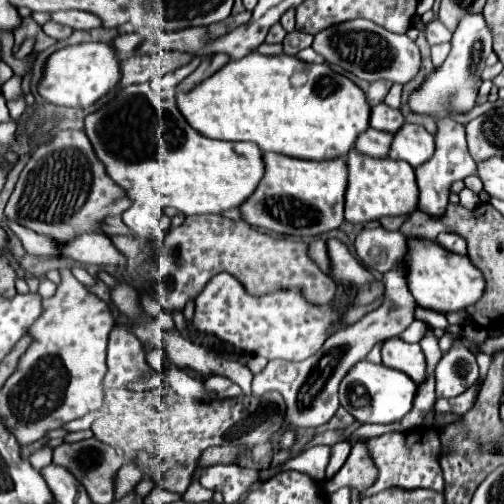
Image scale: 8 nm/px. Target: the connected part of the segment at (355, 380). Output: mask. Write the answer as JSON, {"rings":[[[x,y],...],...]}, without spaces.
{"rings":[[[358,362],[350,374],[340,384],[340,404],[358,420],[358,422],[376,422],[376,424],[394,424],[400,422],[414,406],[416,398],[414,382],[400,370],[392,370],[382,364]]]}

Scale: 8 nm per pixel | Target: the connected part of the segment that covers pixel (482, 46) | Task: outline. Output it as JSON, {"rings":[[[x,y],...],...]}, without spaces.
{"rings":[[[482,14],[464,16],[454,32],[452,52],[448,54],[444,64],[434,68],[422,80],[422,84],[410,92],[410,96],[408,96],[410,110],[414,114],[432,116],[436,120],[468,114],[476,106],[476,98],[478,98],[476,84],[480,82],[480,74],[484,70],[484,62],[490,52],[492,52],[492,36],[490,36],[490,30],[488,30]]]}

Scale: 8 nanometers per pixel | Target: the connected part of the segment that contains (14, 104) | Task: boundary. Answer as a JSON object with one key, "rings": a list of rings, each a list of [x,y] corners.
{"rings":[[[22,94],[18,100],[8,102],[8,108],[10,108],[10,116],[12,116],[14,120],[18,120],[18,118],[26,112],[26,100],[24,100],[24,94]]]}

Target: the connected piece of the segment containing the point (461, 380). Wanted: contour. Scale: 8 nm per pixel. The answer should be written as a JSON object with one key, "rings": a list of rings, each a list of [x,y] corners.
{"rings":[[[456,338],[452,348],[436,364],[436,396],[454,398],[478,380],[478,364],[474,354]]]}

